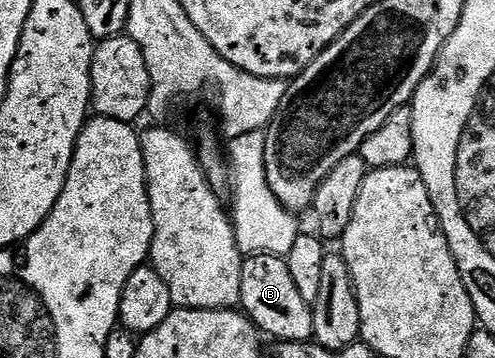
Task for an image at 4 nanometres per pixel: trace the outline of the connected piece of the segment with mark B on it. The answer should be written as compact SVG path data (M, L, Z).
M247 256L242 262L240 274L241 311L254 323L259 333L275 336L275 341L314 340L314 310L304 302L296 282L292 282L285 259L281 256Z

